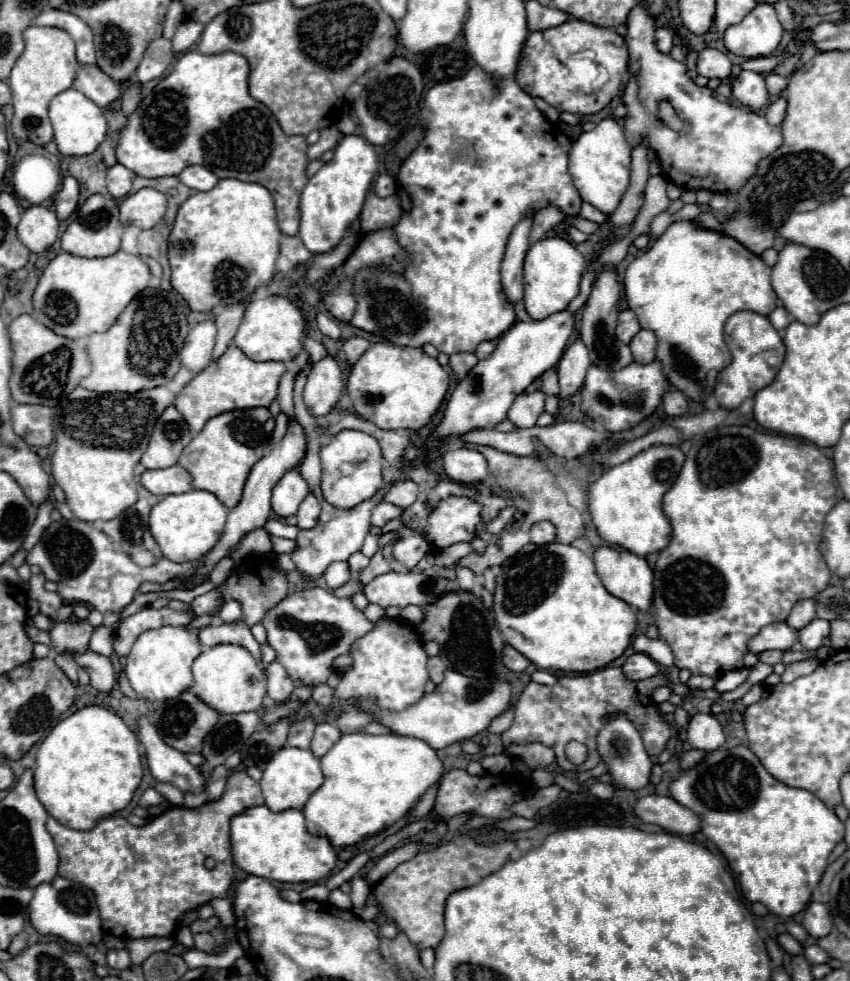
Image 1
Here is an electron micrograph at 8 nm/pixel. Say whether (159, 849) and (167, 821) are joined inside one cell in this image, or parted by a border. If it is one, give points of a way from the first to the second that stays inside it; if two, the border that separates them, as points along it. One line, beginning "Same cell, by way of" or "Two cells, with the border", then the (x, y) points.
Same cell, by way of (167, 839)

